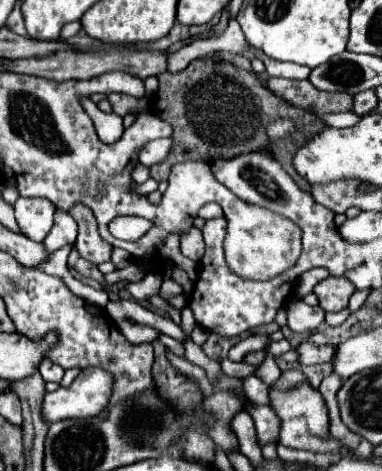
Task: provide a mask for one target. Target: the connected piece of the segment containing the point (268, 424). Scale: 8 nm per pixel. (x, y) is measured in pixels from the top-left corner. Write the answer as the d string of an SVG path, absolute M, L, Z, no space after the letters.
M251 406L247 410L251 418L255 420L255 430L257 430L257 444L263 448L265 444L277 442L279 440L279 430L281 430L281 420L275 414L271 406Z

